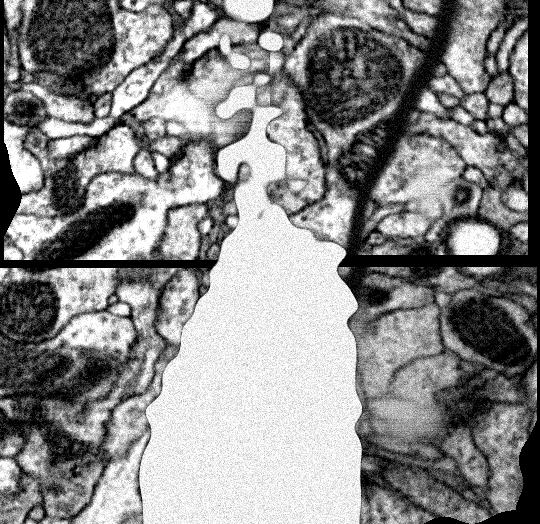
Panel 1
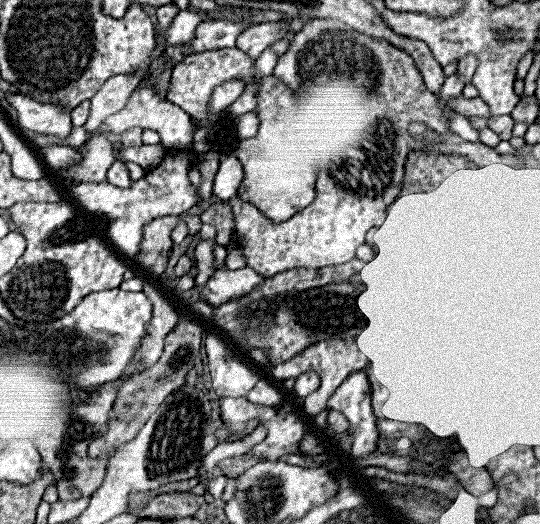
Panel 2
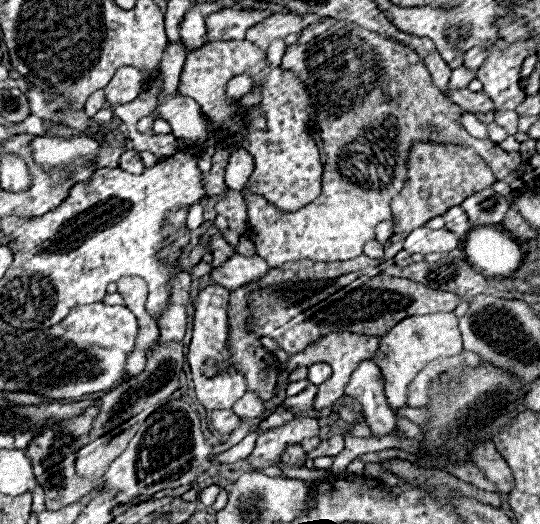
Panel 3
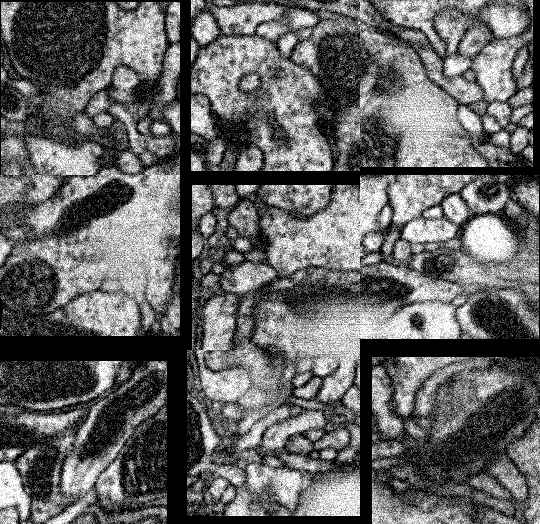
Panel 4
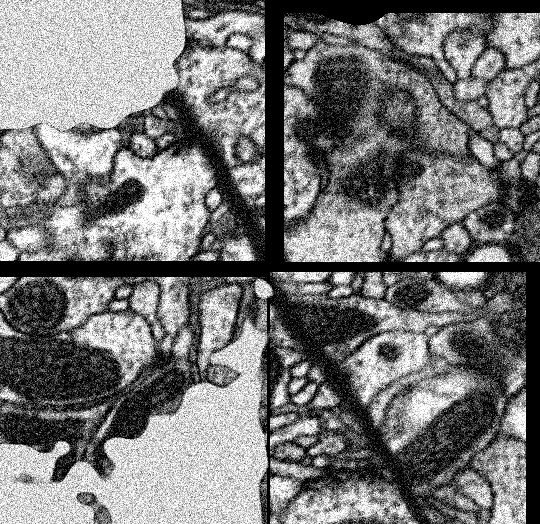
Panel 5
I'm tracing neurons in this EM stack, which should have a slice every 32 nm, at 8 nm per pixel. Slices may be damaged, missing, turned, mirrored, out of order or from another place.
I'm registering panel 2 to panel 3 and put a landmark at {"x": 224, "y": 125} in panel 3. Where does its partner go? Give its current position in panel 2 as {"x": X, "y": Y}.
{"x": 214, "y": 134}

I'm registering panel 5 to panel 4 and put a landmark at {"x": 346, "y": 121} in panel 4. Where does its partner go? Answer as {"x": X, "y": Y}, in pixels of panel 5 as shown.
{"x": 336, "y": 146}

